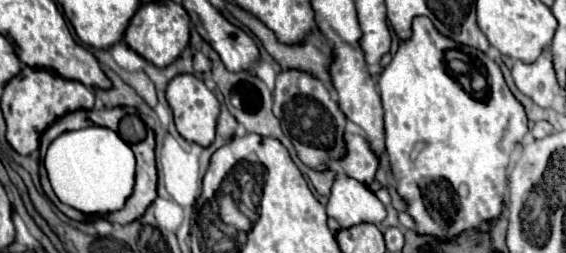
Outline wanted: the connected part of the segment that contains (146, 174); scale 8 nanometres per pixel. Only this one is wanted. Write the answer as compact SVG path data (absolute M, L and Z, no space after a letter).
M148 130L148 136L134 144L134 154L138 158L136 168L136 192L130 196L128 204L112 216L114 224L130 224L132 220L138 220L144 216L146 208L156 200L156 156L154 156L154 132Z

